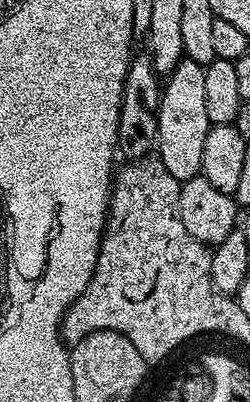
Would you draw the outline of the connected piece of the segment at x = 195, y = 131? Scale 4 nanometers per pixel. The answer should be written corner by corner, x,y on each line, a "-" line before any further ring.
183,58
171,76
165,77
158,101
158,143
156,155
164,162
168,174
180,182
199,175
204,162
204,138
212,127
204,95
203,65

